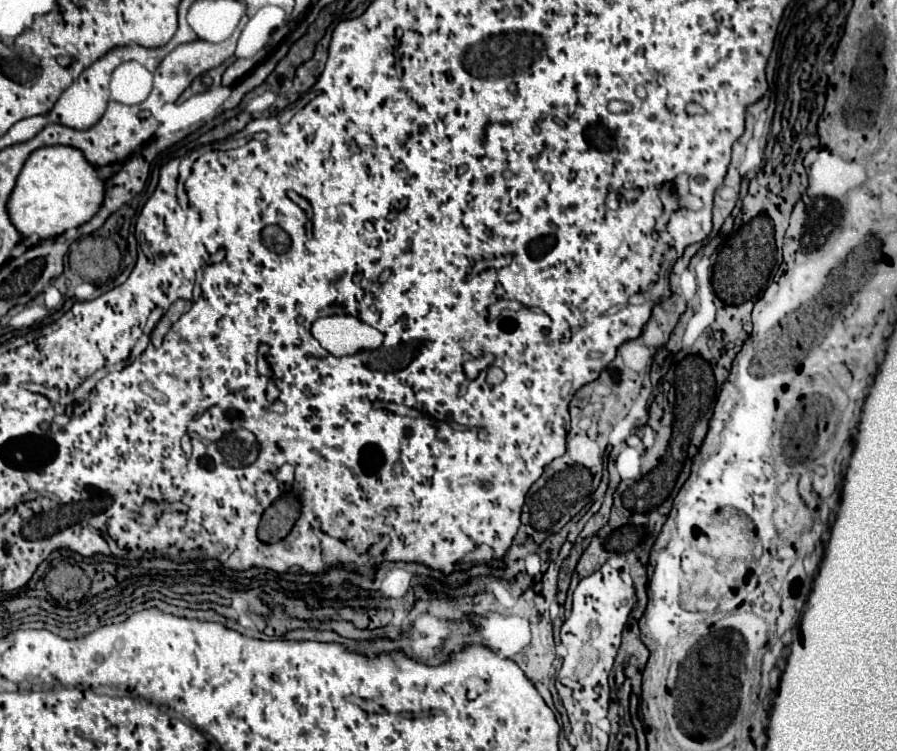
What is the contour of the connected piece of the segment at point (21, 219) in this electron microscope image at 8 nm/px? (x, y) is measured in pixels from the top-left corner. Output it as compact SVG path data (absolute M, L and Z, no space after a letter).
M53 145L29 155L7 201L7 211L21 237L39 235L39 239L55 239L67 229L87 223L99 211L103 197L105 187L97 169L87 163L83 153L75 147Z

